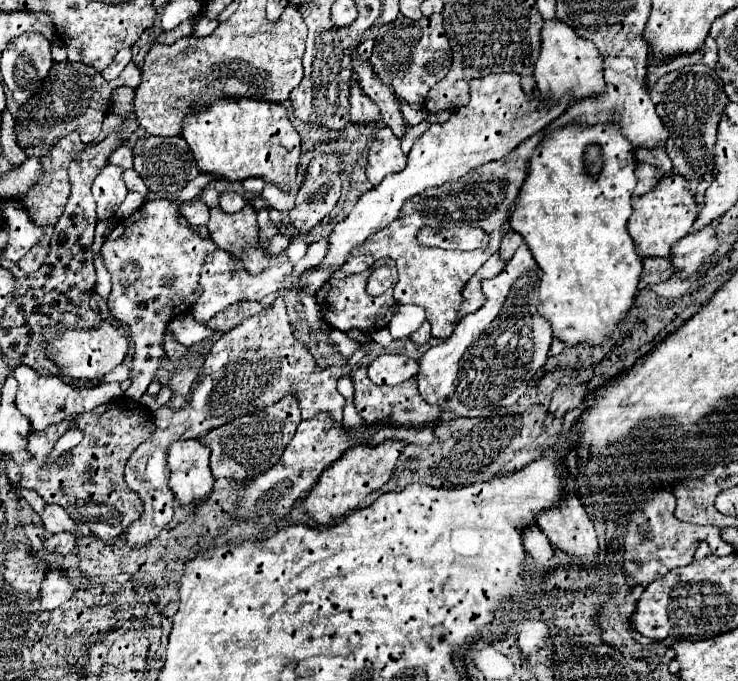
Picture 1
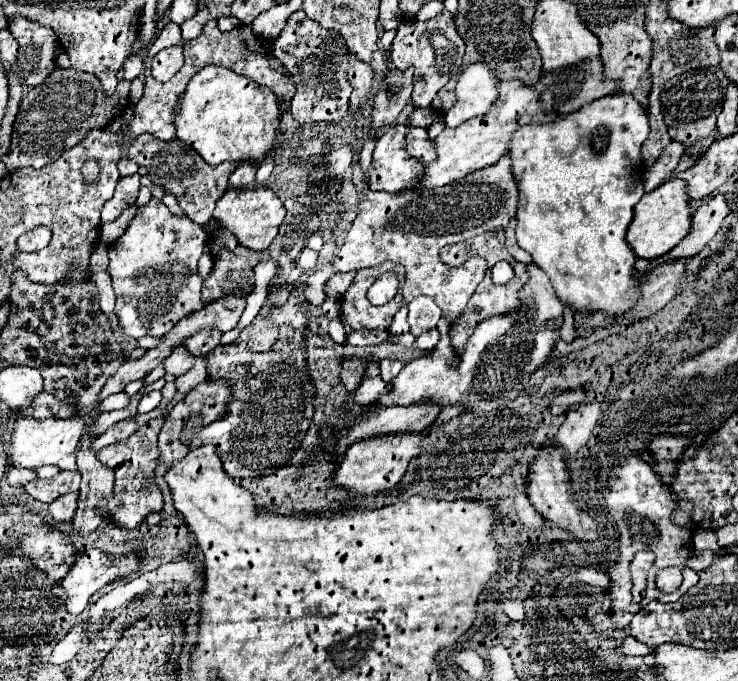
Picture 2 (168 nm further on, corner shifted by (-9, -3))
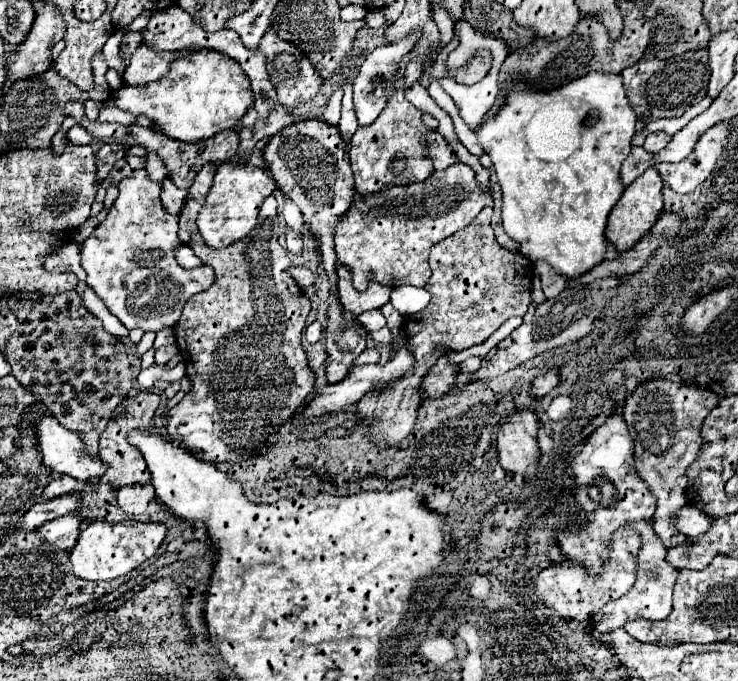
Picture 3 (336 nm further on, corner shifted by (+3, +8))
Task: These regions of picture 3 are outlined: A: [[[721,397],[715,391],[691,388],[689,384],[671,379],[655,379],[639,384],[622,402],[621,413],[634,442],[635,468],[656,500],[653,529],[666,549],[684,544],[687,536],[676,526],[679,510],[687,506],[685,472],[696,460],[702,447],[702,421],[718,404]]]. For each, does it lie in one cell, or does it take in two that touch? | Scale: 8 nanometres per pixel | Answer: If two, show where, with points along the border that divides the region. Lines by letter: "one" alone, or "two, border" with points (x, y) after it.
A: one

